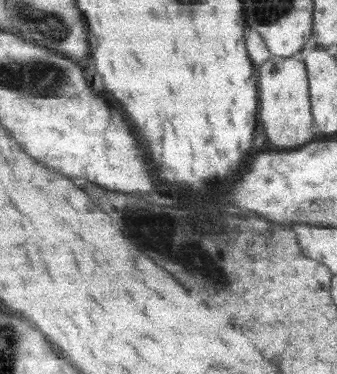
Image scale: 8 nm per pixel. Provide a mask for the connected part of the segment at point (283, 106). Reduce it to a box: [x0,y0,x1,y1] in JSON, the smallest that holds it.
[259,56,316,147]

